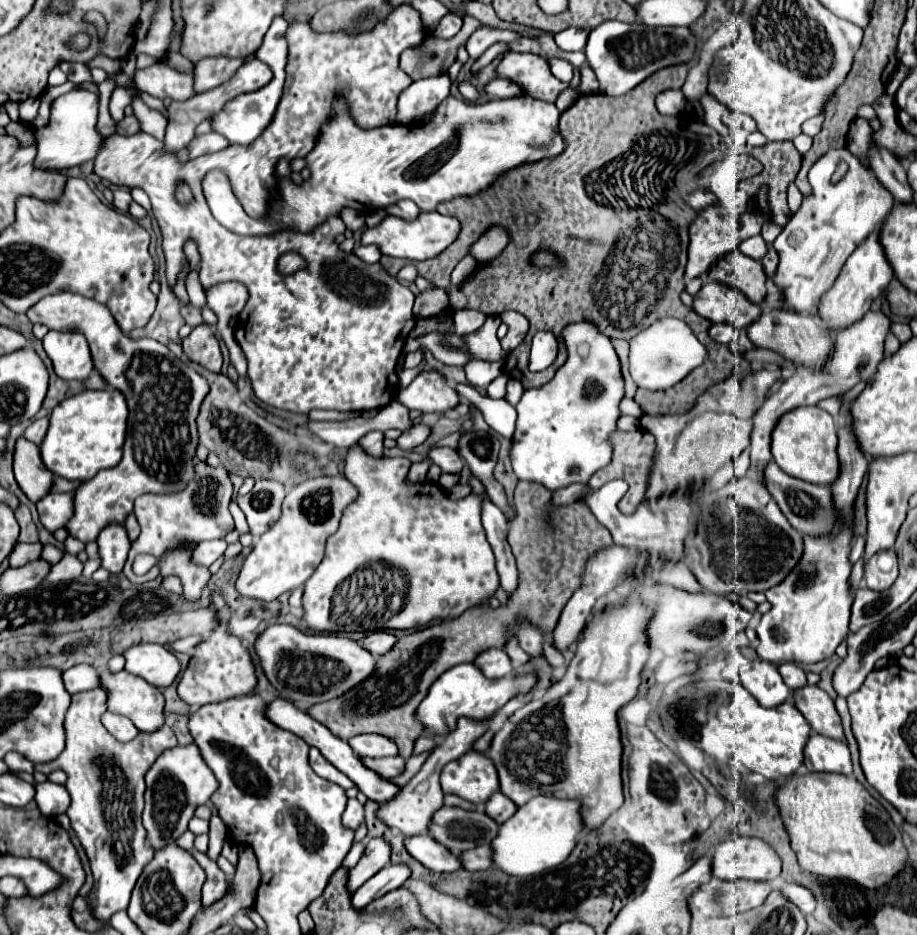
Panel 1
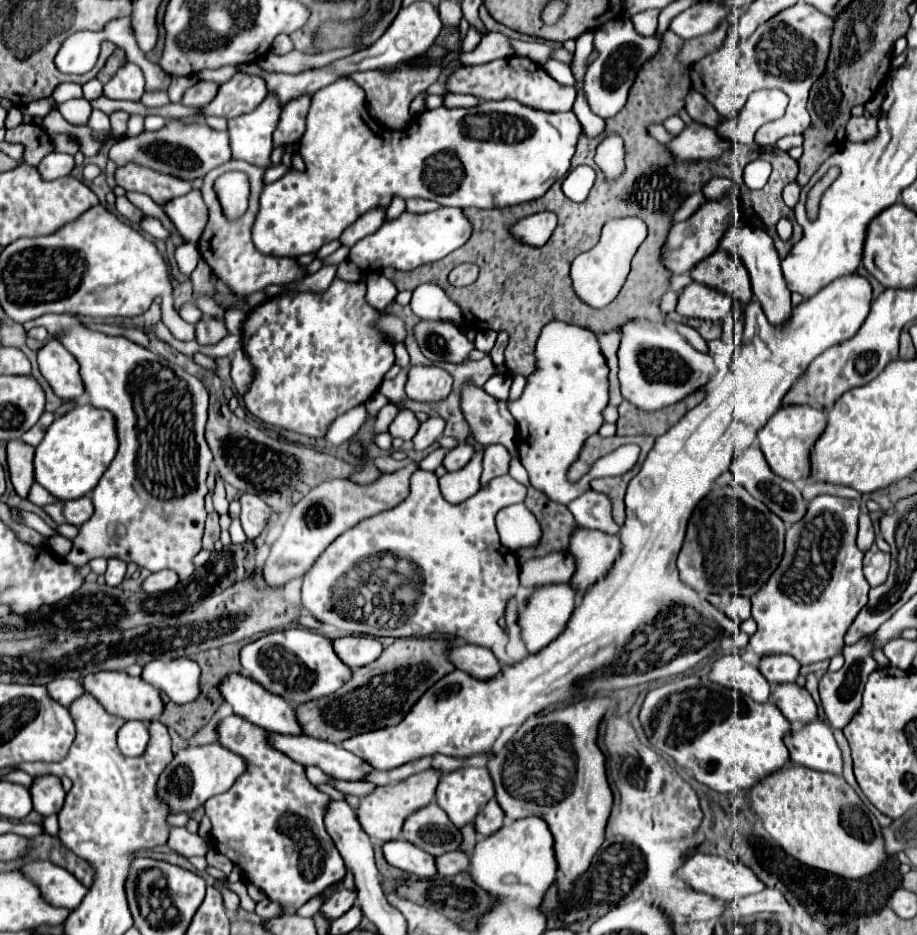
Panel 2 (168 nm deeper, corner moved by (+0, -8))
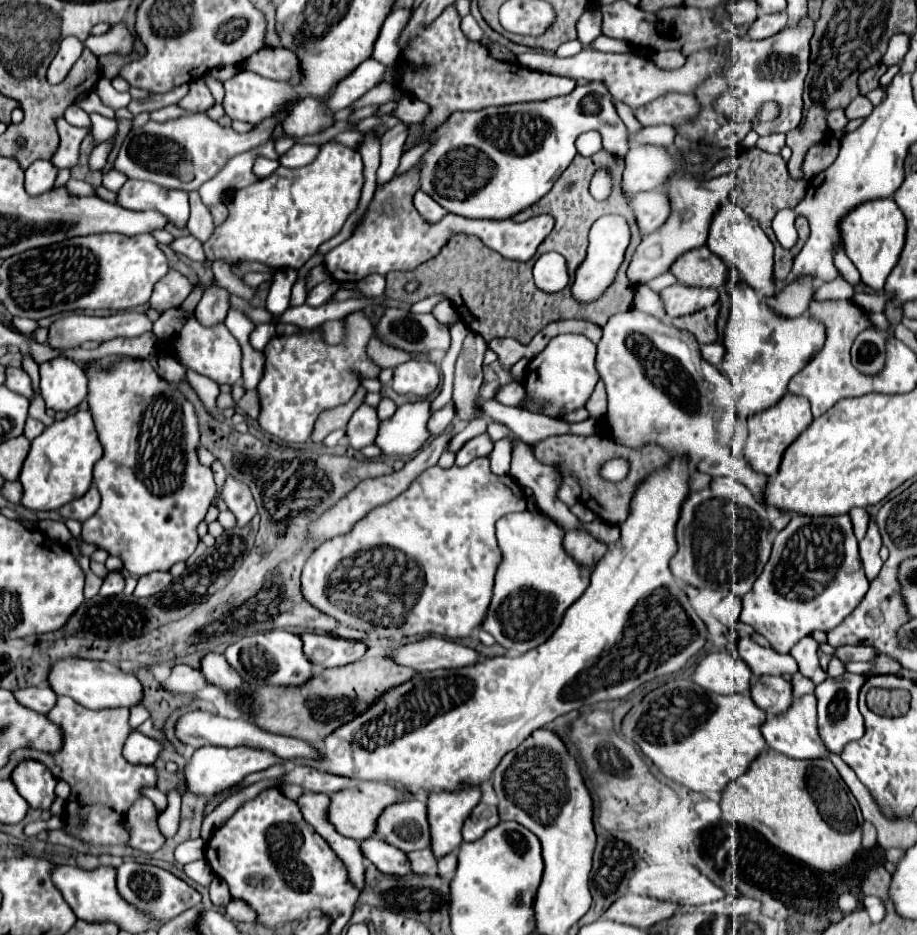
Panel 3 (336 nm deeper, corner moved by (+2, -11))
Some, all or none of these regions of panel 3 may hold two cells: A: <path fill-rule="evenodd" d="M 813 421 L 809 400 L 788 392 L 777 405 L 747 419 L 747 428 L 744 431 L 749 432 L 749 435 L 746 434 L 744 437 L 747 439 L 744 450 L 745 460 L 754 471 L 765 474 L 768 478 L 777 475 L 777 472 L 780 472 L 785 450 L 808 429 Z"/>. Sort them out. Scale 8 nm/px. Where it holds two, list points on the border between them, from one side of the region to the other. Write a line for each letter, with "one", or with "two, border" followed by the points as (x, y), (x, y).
A: one

